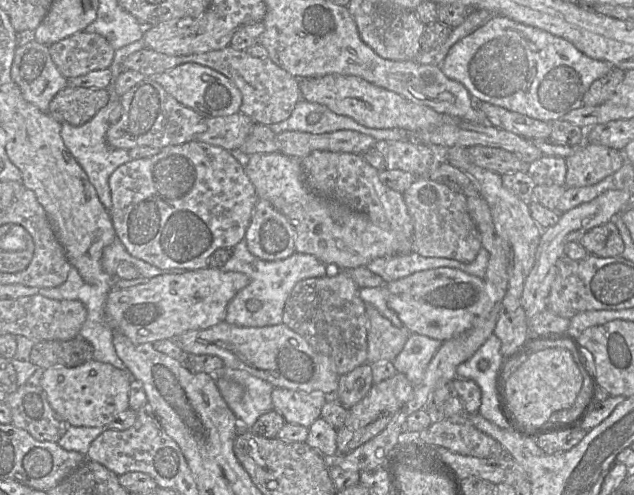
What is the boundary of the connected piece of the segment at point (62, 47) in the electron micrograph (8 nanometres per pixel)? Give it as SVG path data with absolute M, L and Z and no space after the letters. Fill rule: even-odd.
M84 30L49 45L49 53L60 73L69 79L108 69L115 50L105 37Z

